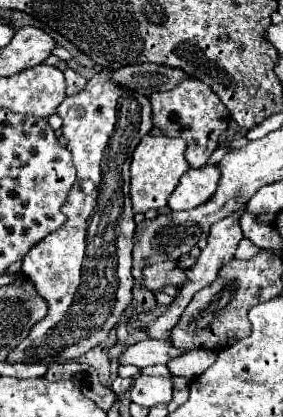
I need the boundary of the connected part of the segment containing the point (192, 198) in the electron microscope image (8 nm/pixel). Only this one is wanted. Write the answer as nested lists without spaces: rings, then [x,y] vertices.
[[[218,164],[204,166],[198,170],[190,168],[180,178],[180,184],[174,190],[174,194],[170,196],[168,206],[172,210],[192,210],[192,208],[208,202],[218,188],[218,180],[220,180]]]

